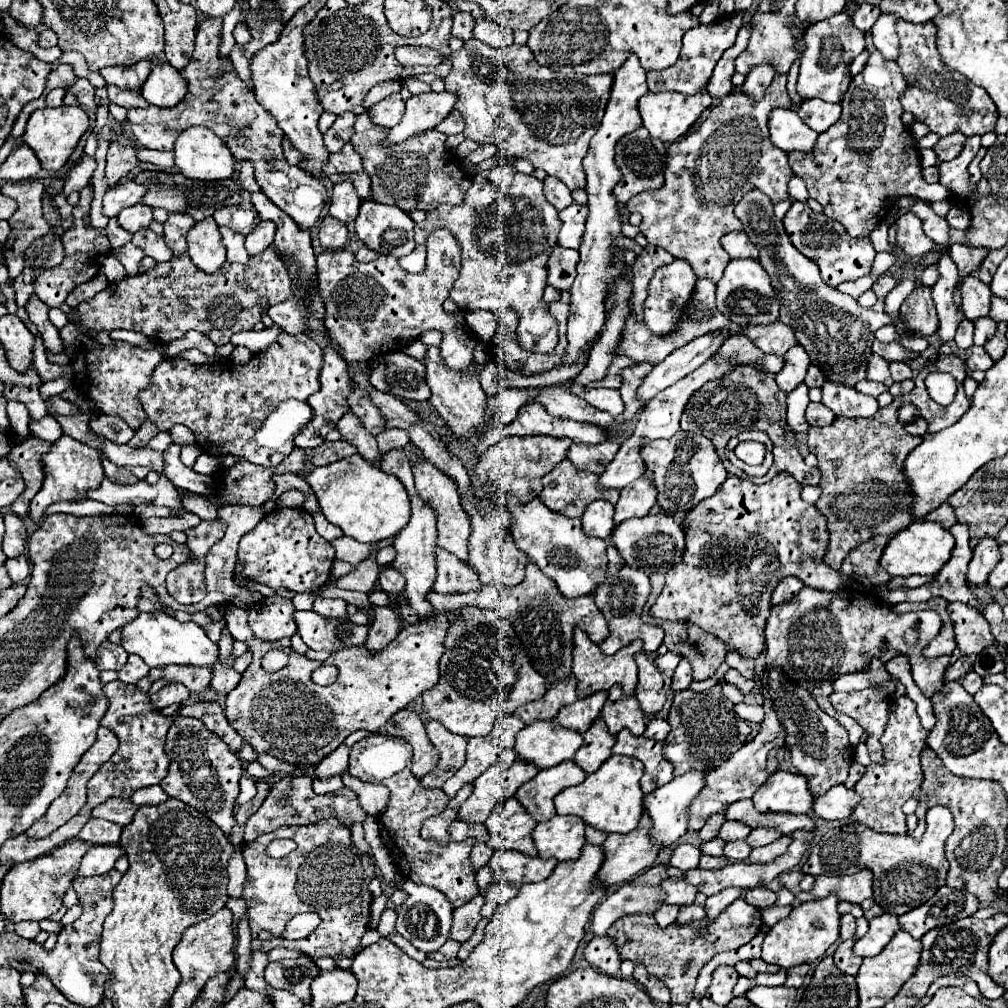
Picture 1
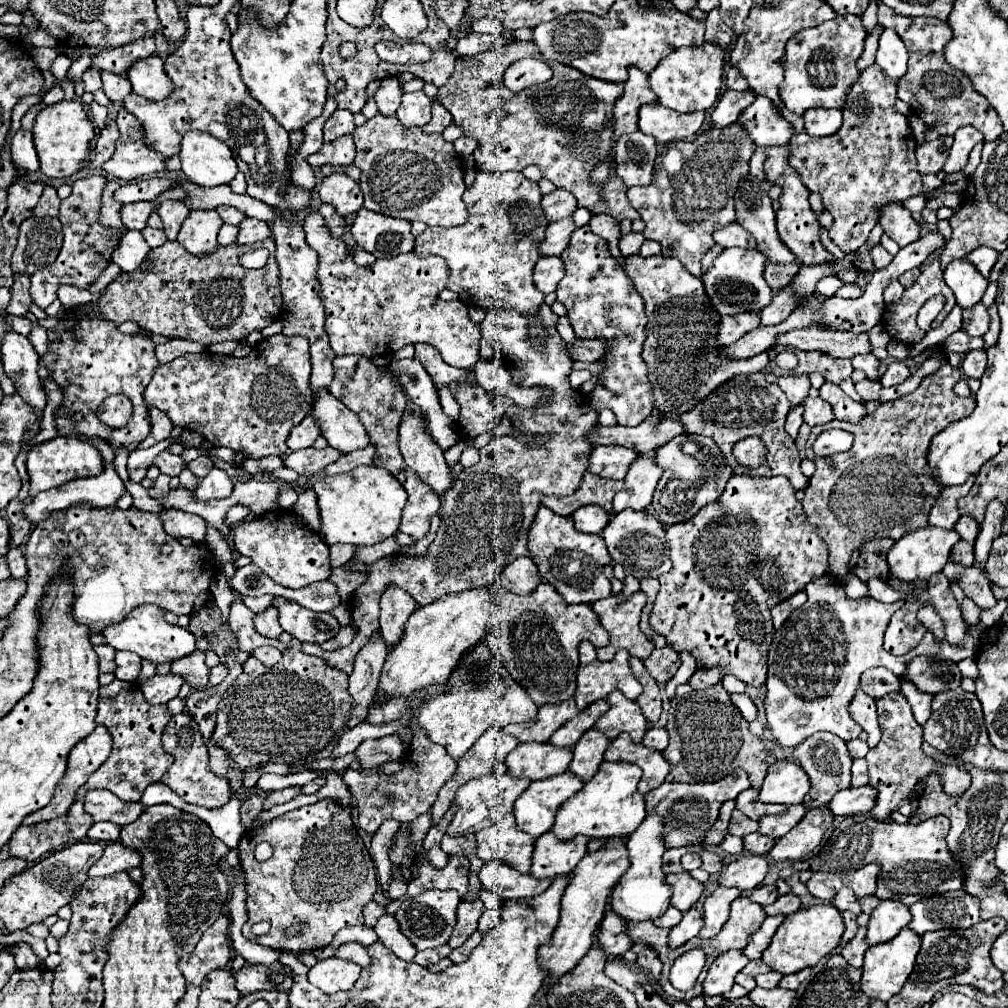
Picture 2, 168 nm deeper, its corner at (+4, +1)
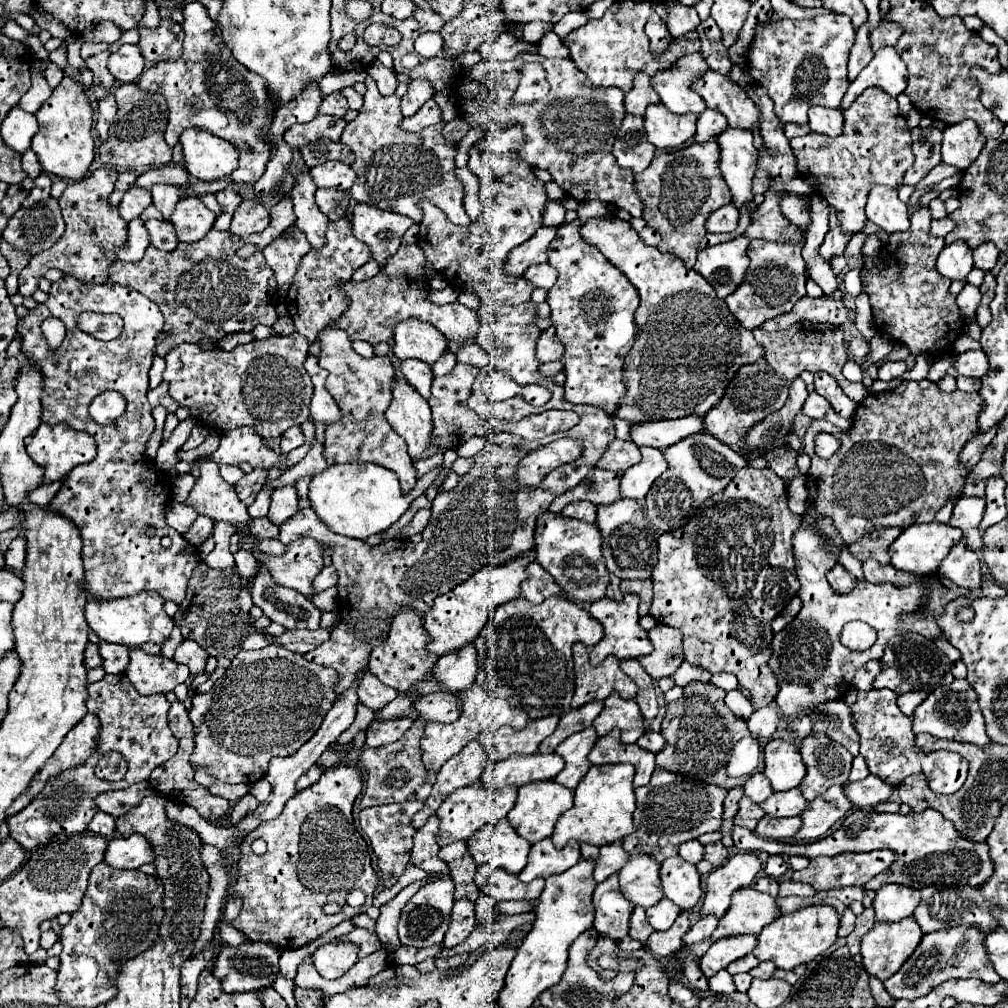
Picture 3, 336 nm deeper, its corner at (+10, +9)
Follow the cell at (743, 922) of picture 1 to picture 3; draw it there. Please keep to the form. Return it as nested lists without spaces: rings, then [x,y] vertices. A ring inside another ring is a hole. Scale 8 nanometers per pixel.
[[[752,887],[738,889],[732,895],[732,905],[728,913],[720,919],[712,939],[690,945],[690,947],[682,947],[682,949],[690,949],[696,955],[704,955],[712,941],[720,937],[728,937],[728,935],[742,935],[742,933],[758,935],[768,923],[772,923],[780,915],[782,913],[780,913],[780,907],[776,905],[776,899],[770,897],[768,893],[760,893]]]

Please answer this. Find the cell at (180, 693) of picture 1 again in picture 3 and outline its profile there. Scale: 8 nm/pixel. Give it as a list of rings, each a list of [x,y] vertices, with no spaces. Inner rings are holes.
[[[140,647],[130,649],[130,663],[126,667],[126,675],[142,695],[168,693],[174,691],[176,685],[186,683],[190,671],[186,665],[176,663],[164,655],[148,655]]]

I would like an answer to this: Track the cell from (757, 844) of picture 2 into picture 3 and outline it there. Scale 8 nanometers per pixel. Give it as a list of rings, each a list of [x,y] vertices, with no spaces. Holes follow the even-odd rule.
[[[764,817],[758,827],[756,833],[774,841],[784,841],[784,839],[792,839],[794,833],[798,833],[802,825],[802,817],[788,817],[788,819],[780,819],[780,817]]]

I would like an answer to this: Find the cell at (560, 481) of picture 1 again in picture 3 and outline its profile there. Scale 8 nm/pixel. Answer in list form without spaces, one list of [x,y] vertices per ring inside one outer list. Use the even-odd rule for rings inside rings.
[[[594,467],[578,487],[556,497],[550,505],[550,511],[560,513],[568,503],[574,503],[574,501],[590,501],[594,505],[614,503],[620,499],[620,477],[622,473]]]

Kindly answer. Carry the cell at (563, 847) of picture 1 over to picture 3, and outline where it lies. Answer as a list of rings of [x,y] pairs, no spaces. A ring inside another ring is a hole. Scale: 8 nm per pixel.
[[[544,839],[532,845],[530,849],[530,857],[528,857],[528,865],[520,871],[518,879],[528,883],[532,879],[546,879],[550,875],[558,875],[564,873],[566,869],[570,869],[572,865],[576,865],[582,859],[580,855],[580,843],[570,841],[562,851],[558,851],[550,839]]]

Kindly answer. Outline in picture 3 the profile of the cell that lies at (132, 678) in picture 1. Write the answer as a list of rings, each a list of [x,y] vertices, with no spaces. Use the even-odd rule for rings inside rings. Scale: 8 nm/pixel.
[[[100,641],[98,653],[100,653],[100,657],[104,659],[102,669],[104,669],[106,673],[124,673],[126,665],[128,665],[128,661],[130,661],[128,647],[124,647],[124,645]]]

